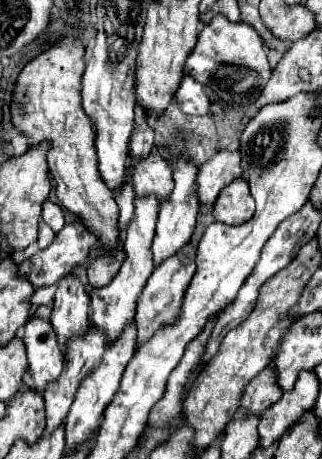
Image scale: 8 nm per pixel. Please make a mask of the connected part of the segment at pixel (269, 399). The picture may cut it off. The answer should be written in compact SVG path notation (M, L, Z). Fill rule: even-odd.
M267 368L251 380L251 384L243 392L241 406L253 414L263 414L271 404L275 404L283 396L279 384L275 384L275 368Z

